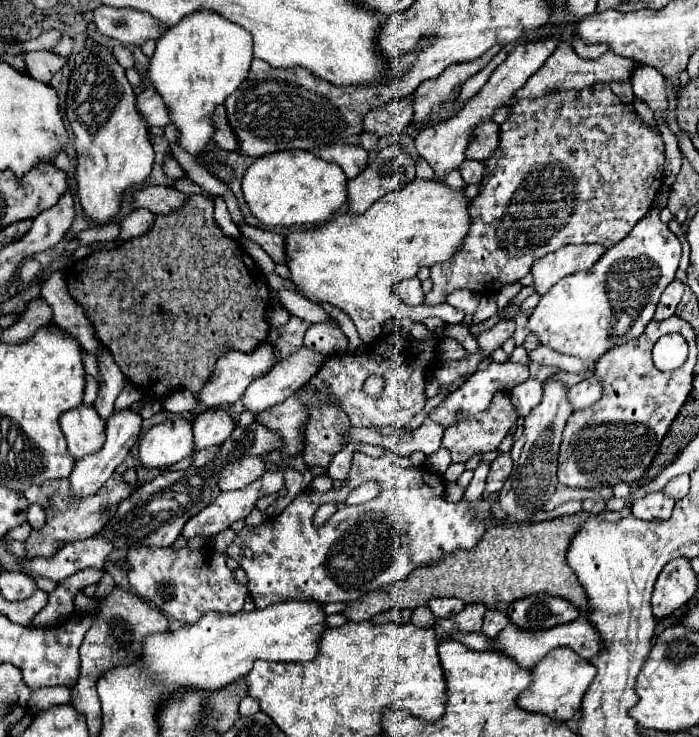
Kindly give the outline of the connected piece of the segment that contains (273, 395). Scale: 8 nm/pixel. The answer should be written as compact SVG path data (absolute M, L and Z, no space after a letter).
M300 348L298 352L290 354L288 358L284 358L282 362L278 362L276 370L272 370L272 374L266 374L264 378L256 378L244 392L244 410L252 412L254 416L258 416L264 410L270 410L272 406L284 402L288 396L292 396L300 386L304 386L304 382L308 382L322 366L322 362L326 360L326 356L310 350L310 348Z

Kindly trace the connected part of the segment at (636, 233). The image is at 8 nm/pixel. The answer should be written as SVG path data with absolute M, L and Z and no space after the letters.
M650 210L616 246L608 248L606 254L586 272L576 272L572 276L562 278L558 284L554 284L538 302L538 306L532 310L528 318L528 328L538 340L562 354L576 356L588 364L596 364L606 352L610 352L616 346L622 346L630 340L636 340L646 324L652 320L656 304L660 300L660 294L664 288L674 280L674 274L678 270L682 246L680 240L670 228L660 220L658 210Z

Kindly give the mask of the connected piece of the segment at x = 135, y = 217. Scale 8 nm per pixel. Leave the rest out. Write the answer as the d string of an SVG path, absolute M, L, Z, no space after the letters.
M144 208L134 210L130 216L126 216L122 220L120 240L128 240L128 238L134 238L134 236L140 236L140 234L148 232L152 222L154 222L154 218L156 218L156 214L150 212L150 210L144 210Z

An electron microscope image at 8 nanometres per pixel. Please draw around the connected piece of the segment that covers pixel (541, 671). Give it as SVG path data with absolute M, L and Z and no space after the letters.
M556 648L548 652L534 668L532 668L532 684L530 688L518 698L518 706L528 712L542 712L550 714L556 720L570 720L574 714L582 708L582 698L592 684L596 676L594 664L590 664L584 658L578 658L578 654L572 648Z

